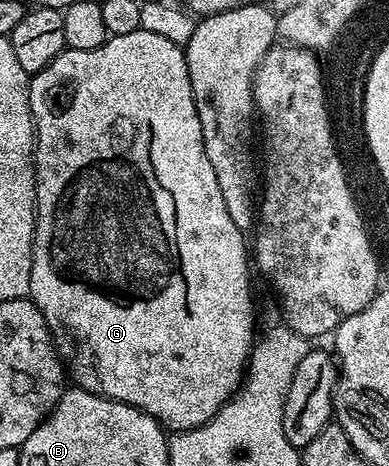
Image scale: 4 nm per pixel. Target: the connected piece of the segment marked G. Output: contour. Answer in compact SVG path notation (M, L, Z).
M142 28L135 29L127 35L118 37L110 36L99 47L91 51L82 49L66 49L47 65L43 71L32 74L29 79L29 106L35 126L35 148L33 151L33 172L37 182L37 224L33 227L33 258L31 259L31 283L29 284L29 297L39 307L43 319L53 336L53 345L57 348L57 356L72 384L78 389L86 389L100 397L106 397L119 403L127 403L131 407L141 409L151 415L159 424L169 431L194 429L207 423L220 409L232 399L234 393L241 387L241 382L247 372L249 354L253 352L255 336L253 337L253 324L257 317L253 314L253 285L249 282L249 269L251 273L251 253L247 248L246 234L227 215L227 207L223 203L223 191L219 191L219 179L215 175L215 167L211 167L211 159L207 159L207 151L203 147L203 131L199 127L199 115L195 111L195 99L191 91L191 79L187 71L185 50L163 35L153 34Z

